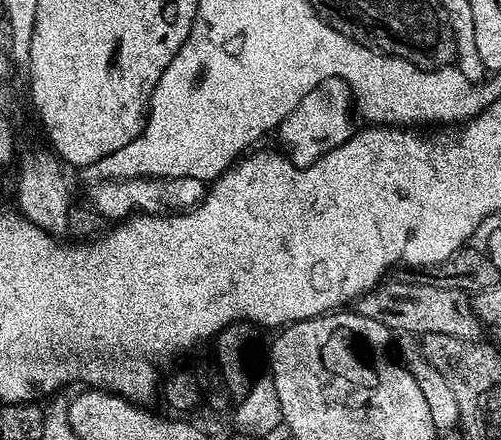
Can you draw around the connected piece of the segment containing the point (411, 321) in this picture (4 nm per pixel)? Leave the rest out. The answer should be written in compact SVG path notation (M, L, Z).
M391 280L378 284L372 292L364 292L355 302L355 311L363 314L363 318L375 318L383 322L383 326L394 333L405 332L401 334L416 334L418 337L426 334L451 334L464 340L478 339L477 331L483 328L483 324L477 319L477 313L466 293L445 288L436 282L408 284L405 280Z

